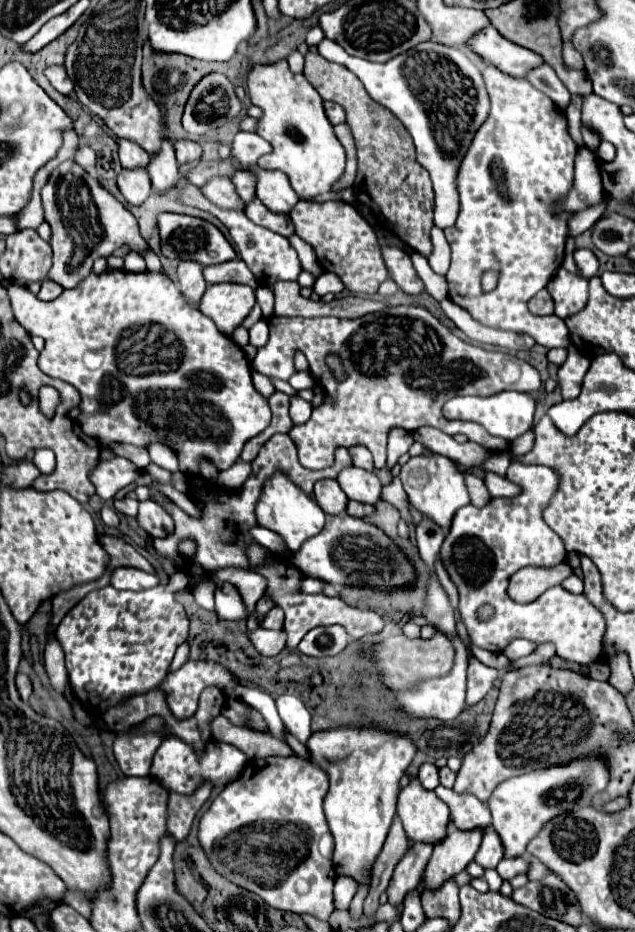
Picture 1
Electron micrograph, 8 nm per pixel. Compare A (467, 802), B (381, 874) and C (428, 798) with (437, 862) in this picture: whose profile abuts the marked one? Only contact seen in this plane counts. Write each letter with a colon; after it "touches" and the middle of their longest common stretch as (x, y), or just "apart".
A: touches (468, 832)
B: apart
C: touches (442, 841)

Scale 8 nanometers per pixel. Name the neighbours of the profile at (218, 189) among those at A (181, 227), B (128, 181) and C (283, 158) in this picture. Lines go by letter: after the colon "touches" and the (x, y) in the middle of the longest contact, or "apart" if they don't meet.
A: apart
B: apart
C: apart

